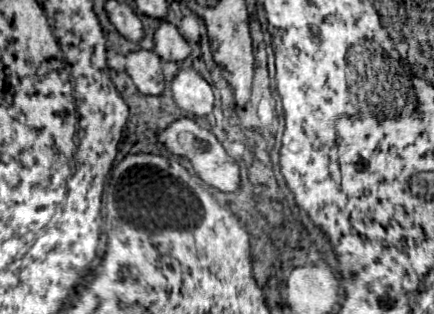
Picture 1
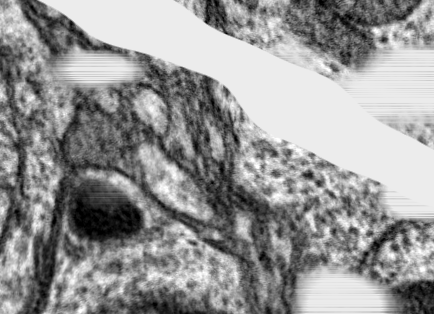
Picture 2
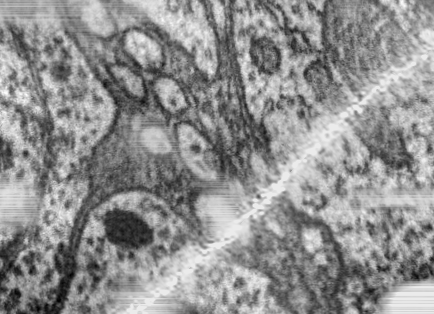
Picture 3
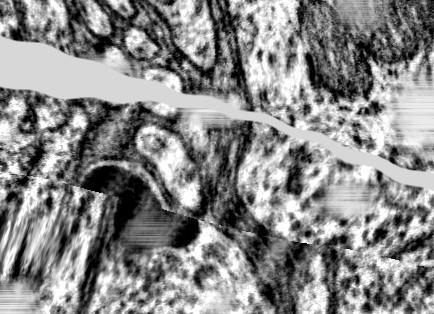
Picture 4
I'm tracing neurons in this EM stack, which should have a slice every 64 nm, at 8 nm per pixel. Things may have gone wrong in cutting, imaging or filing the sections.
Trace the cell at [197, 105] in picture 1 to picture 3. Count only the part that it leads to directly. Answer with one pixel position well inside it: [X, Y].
[204, 161]

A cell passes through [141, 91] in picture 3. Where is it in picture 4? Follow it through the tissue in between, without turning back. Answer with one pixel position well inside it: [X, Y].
[94, 16]

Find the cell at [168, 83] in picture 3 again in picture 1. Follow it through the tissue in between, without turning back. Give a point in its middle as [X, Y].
[173, 48]

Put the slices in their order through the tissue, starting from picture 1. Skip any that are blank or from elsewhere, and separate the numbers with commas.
1, 4, 2, 3

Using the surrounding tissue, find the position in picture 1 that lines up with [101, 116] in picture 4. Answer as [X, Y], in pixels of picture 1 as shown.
[144, 107]

